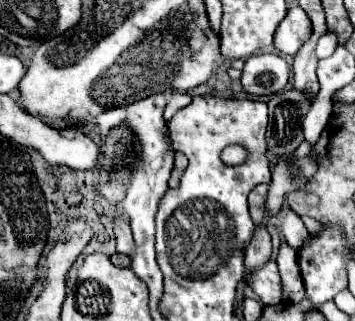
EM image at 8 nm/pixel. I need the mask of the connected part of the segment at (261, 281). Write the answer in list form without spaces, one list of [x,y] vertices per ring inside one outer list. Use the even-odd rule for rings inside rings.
[[[266,261],[262,267],[248,271],[250,289],[262,299],[264,305],[276,305],[282,301],[282,287],[276,261]]]

